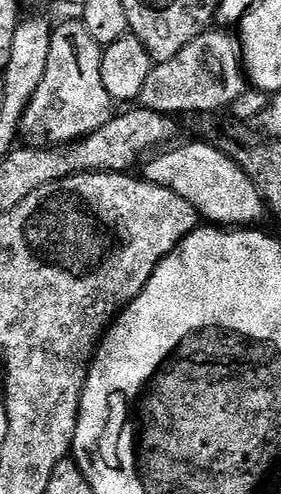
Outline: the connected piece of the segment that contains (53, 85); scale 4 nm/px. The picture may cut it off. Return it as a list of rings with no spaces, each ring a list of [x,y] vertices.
[[[83,19],[68,20],[53,27],[46,74],[20,125],[20,136],[25,145],[55,148],[62,144],[73,144],[75,140],[94,134],[94,130],[112,120],[114,101],[110,94],[106,94],[106,86],[102,86],[103,57],[102,45],[94,42]]]

